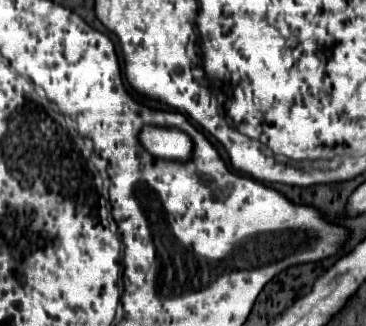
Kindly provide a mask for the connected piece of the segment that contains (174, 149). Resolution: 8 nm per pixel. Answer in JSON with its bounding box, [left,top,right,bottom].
[140,126,192,160]

